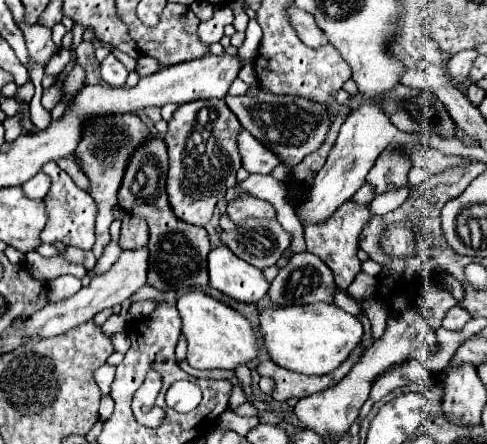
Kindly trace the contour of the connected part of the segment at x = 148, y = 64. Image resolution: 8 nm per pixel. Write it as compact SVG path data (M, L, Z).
M144 55L144 57L138 59L138 75L140 77L148 77L148 75L152 75L156 71L160 71L160 63L154 61L154 57Z

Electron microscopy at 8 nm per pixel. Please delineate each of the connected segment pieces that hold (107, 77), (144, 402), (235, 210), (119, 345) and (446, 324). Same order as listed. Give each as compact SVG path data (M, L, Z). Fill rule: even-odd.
M112 53L100 63L100 71L102 71L102 79L108 85L112 85L112 87L124 87L126 85L128 71Z
M150 371L146 375L142 387L134 393L132 413L134 413L134 419L140 425L146 425L146 427L160 427L162 425L166 413L164 413L164 409L160 409L160 407L154 405L160 389L162 389L162 377L160 377L160 373Z
M252 195L242 197L242 199L236 199L236 201L230 201L226 213L228 213L228 217L234 223L238 223L238 221L242 221L246 217L260 217L260 219L276 217L276 211L274 211L274 207L268 201L254 199Z
M126 332L116 333L110 336L114 350L125 354L126 351L130 348L131 342Z
M456 305L456 307L452 307L452 309L446 313L446 317L444 317L444 321L442 321L442 327L448 329L448 331L462 331L468 321L470 321L468 311Z

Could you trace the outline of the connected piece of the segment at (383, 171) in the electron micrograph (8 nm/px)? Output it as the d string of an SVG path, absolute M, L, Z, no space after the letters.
M388 147L376 159L376 165L370 169L370 173L366 177L366 183L374 187L376 195L382 195L390 189L404 187L408 183L406 173L410 171L410 167L412 167L412 163L408 157L400 155L392 147Z

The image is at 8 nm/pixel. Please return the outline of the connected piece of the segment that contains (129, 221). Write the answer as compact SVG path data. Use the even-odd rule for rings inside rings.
M126 215L122 219L122 235L120 235L120 247L124 251L142 249L148 245L148 225L142 217Z

